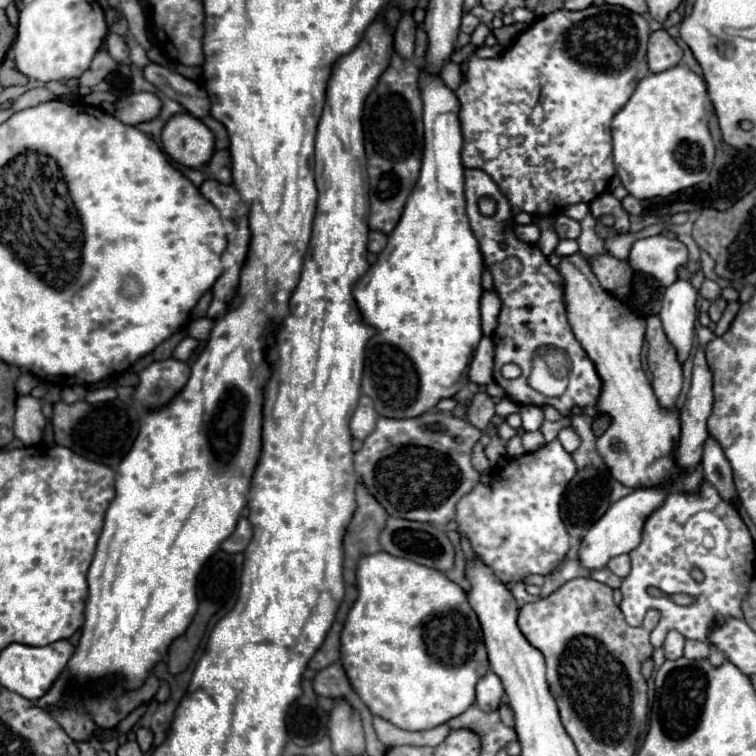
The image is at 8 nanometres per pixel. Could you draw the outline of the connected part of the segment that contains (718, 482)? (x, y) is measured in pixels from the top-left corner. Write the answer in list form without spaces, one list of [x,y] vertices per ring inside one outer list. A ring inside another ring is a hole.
[[[709,436],[703,444],[701,466],[703,466],[703,480],[709,482],[725,502],[737,508],[737,492],[733,484],[733,474],[719,442],[713,436]]]

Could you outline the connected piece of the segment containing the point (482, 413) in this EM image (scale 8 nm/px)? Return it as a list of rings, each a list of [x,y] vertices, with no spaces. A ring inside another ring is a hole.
[[[479,392],[475,394],[475,398],[471,400],[471,406],[469,406],[469,422],[473,426],[477,426],[483,436],[487,438],[487,424],[489,420],[495,416],[495,402],[489,394],[485,392]]]

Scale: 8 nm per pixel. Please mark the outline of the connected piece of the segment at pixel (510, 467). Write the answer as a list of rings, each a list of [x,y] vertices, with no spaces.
[[[555,438],[553,442],[545,444],[543,448],[523,454],[519,458],[507,460],[501,468],[491,470],[491,482],[489,484],[475,484],[475,488],[465,494],[455,508],[455,522],[457,522],[457,532],[465,538],[469,538],[469,544],[473,552],[481,558],[485,566],[493,570],[493,574],[503,582],[523,582],[531,574],[541,574],[547,576],[551,574],[559,562],[565,558],[565,554],[571,548],[571,536],[565,530],[565,524],[561,522],[559,516],[559,502],[565,492],[565,486],[569,480],[575,476],[577,468],[569,452],[559,444]]]

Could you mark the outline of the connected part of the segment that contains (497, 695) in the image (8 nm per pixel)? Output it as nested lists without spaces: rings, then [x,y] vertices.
[[[489,670],[485,676],[481,676],[475,690],[477,690],[475,702],[481,710],[487,712],[487,710],[497,710],[499,708],[499,700],[503,696],[503,686],[501,686],[501,680],[495,672]]]

